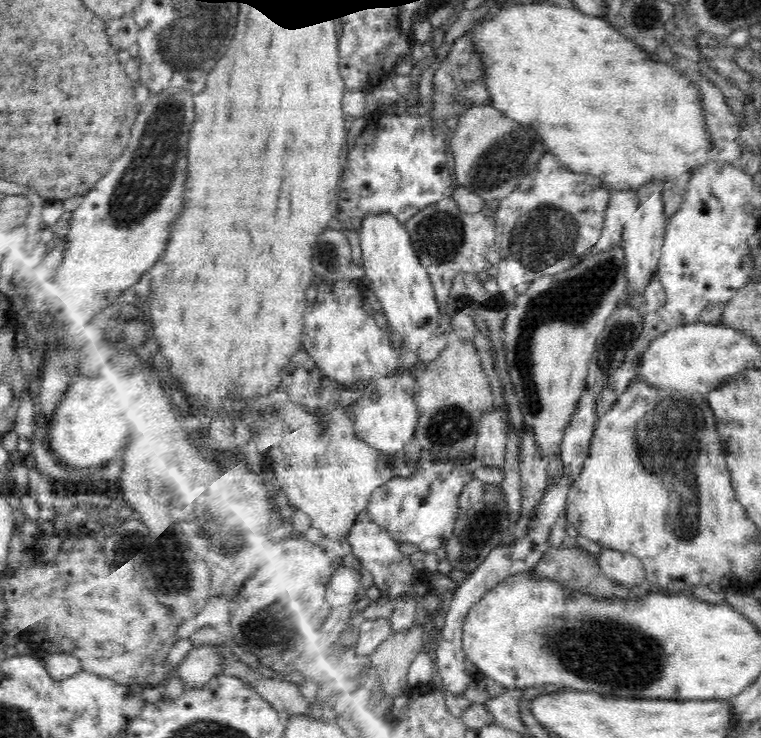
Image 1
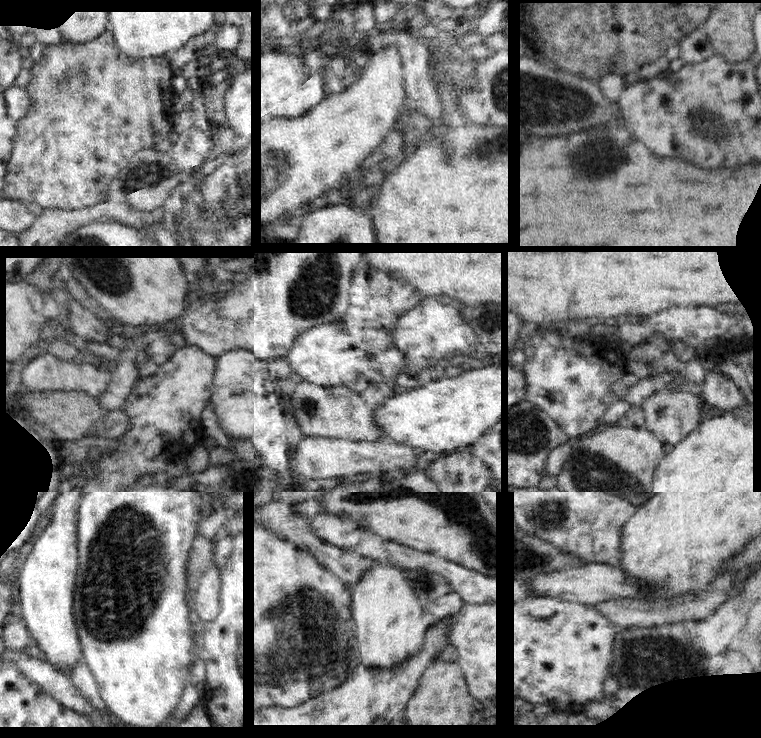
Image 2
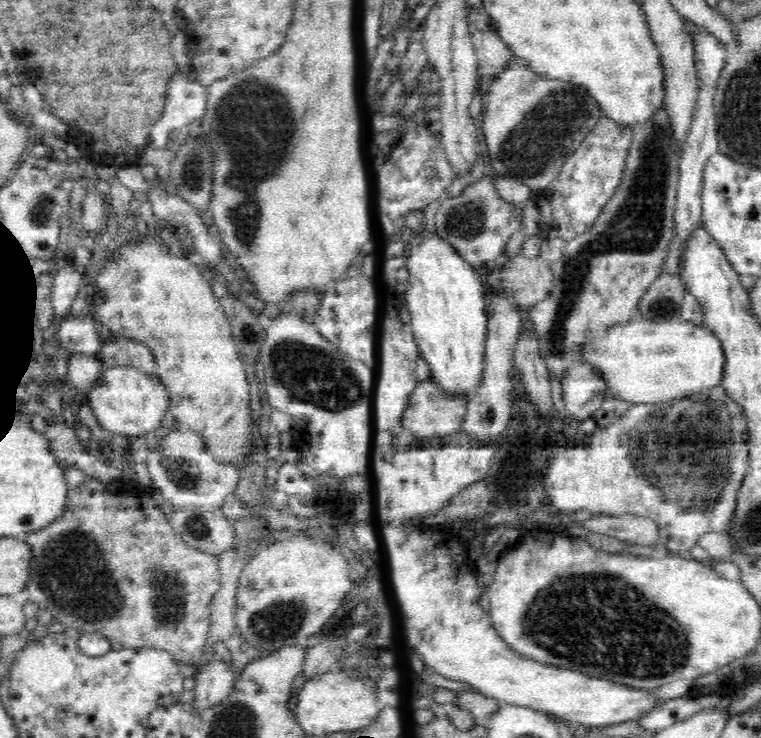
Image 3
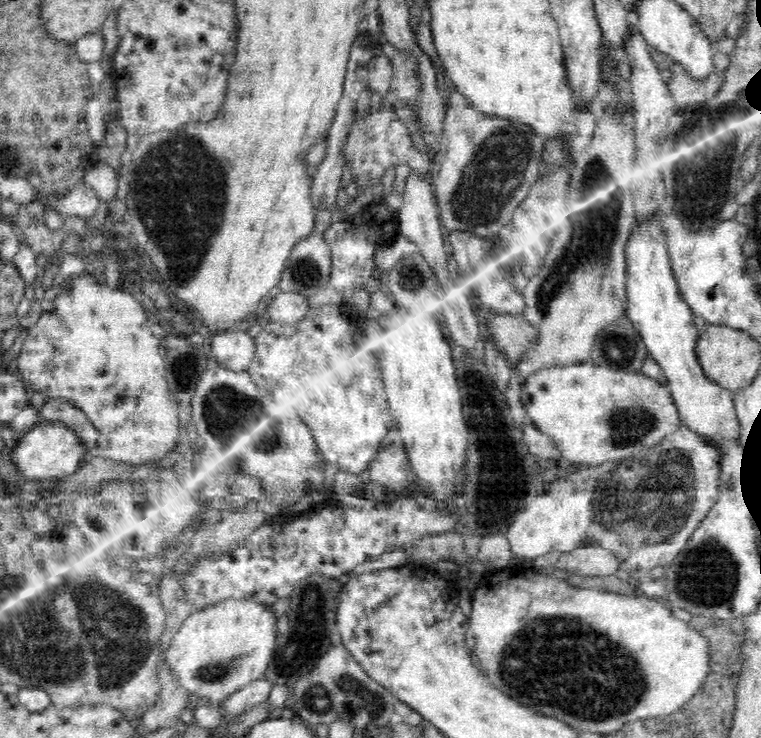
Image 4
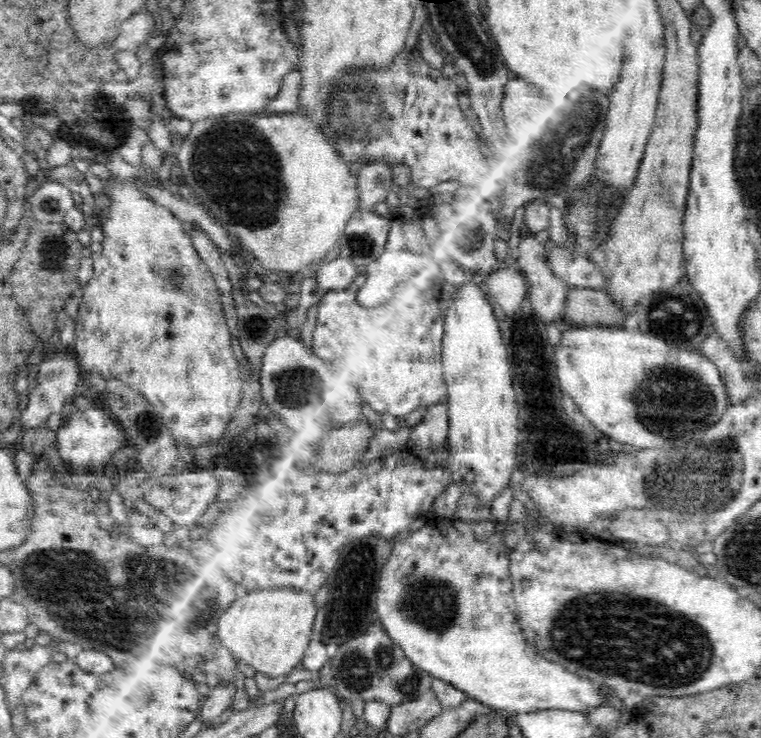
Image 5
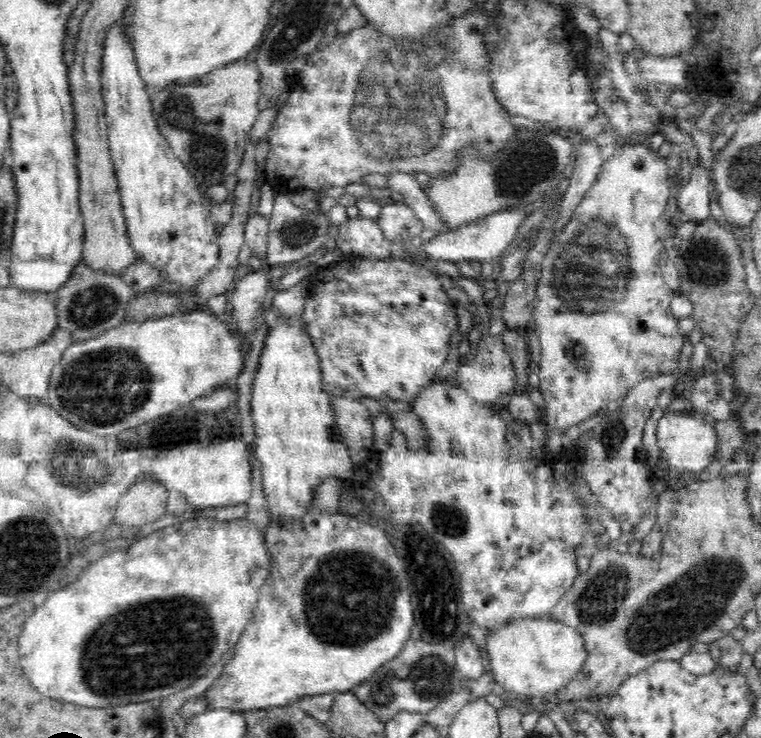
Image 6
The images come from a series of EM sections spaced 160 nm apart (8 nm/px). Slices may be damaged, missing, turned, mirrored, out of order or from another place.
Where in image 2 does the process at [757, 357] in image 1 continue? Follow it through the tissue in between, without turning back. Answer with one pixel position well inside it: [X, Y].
[391, 633]

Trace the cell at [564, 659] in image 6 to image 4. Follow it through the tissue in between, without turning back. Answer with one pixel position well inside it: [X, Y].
[230, 643]

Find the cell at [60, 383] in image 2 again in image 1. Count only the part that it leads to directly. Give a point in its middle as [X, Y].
[371, 635]

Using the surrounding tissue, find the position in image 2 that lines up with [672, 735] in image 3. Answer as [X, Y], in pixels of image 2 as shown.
[13, 639]

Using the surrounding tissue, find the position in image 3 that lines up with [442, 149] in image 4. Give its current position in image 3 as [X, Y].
[487, 112]

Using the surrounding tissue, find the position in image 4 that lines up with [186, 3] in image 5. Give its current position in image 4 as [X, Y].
[137, 26]

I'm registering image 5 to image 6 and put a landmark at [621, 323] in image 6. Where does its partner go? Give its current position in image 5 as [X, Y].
[142, 326]

